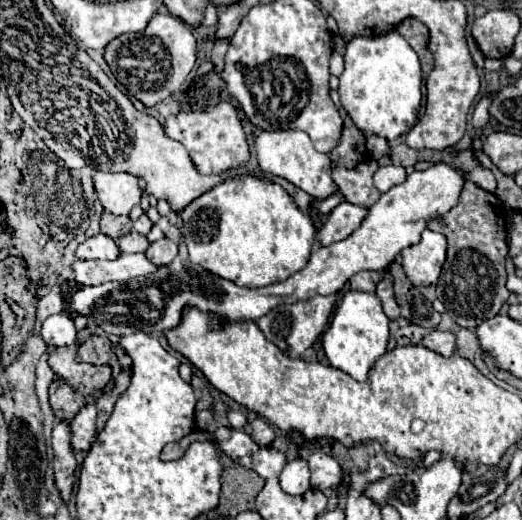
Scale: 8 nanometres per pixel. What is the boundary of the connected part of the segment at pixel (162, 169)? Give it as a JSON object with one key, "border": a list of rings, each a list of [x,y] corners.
{"border":[[[82,51],[82,57],[80,56],[80,59],[77,60],[83,64],[83,68],[90,72],[90,77],[107,91],[107,95],[111,95],[111,99],[115,99],[115,103],[119,103],[119,111],[123,111],[123,119],[127,119],[127,127],[131,127],[131,131],[135,131],[135,135],[131,135],[131,147],[127,147],[127,155],[123,155],[123,159],[111,159],[111,167],[115,167],[115,171],[125,171],[125,173],[137,175],[137,177],[143,177],[147,183],[147,191],[151,195],[155,195],[157,199],[167,199],[173,211],[181,211],[195,197],[203,195],[207,189],[215,187],[221,181],[221,175],[197,173],[185,147],[181,143],[165,137],[165,131],[157,119],[139,113],[133,107],[133,103],[129,101],[129,97],[115,87],[110,78],[88,55]]]}

